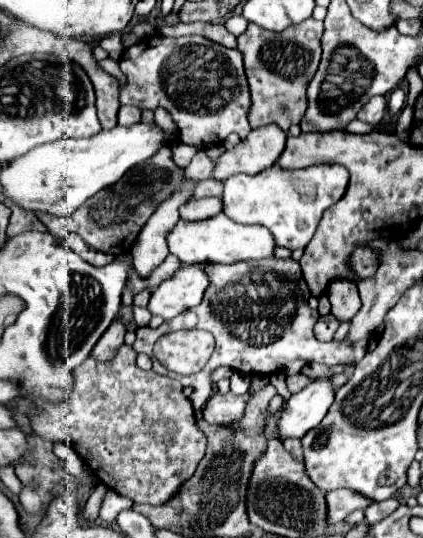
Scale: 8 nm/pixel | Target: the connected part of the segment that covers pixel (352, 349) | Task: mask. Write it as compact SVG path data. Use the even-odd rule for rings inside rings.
M293 258L277 260L243 260L235 264L199 264L205 268L207 276L211 276L211 286L205 290L205 296L199 306L189 312L195 320L185 320L187 316L177 316L171 322L151 330L139 328L137 340L133 344L135 352L143 352L153 360L153 370L157 374L169 374L153 356L153 344L161 334L181 328L203 328L215 336L215 350L201 370L205 384L209 384L209 374L217 366L229 366L243 374L273 374L283 370L291 360L303 358L307 362L323 362L329 366L345 364L347 360L359 362L367 352L367 340L359 340L357 344L349 344L349 340L341 342L317 342L313 336L313 326L319 320L319 312L307 306L309 288L305 288L299 262Z

